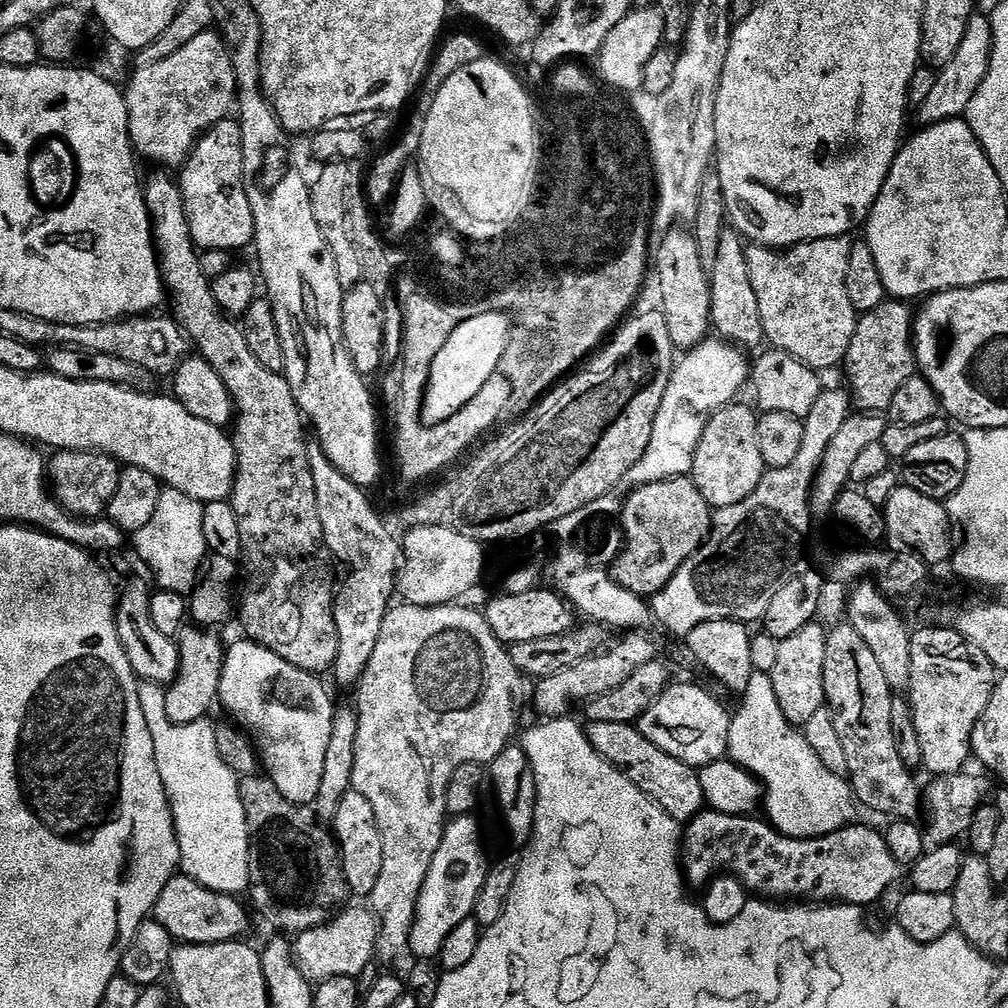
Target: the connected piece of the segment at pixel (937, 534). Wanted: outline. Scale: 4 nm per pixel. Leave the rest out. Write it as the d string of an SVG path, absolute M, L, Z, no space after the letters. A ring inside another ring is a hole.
M907 486L896 488L894 494L890 494L890 498L884 503L882 528L883 531L888 531L889 538L896 543L893 545L899 551L912 552L929 566L947 565L951 561L954 551L954 521L941 501L926 498L926 494L918 494L918 490Z

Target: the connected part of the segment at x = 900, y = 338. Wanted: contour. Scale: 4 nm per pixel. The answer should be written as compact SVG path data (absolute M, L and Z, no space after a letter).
M885 298L874 310L857 319L850 350L844 356L842 371L848 375L846 387L853 405L864 414L887 413L894 393L906 383L906 378L917 375L916 346L914 343L914 308L911 303Z

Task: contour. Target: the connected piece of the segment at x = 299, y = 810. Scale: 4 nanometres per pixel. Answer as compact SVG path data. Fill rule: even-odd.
M257 774L254 776L243 777L243 779L241 779L241 782L240 782L240 797L242 798L242 806L246 810L246 818L248 819L248 834L249 834L249 837L251 837L251 840L250 840L250 843L248 846L248 890L247 890L246 896L247 896L247 899L248 898L252 899L253 905L251 904L251 907L254 909L254 912L255 912L254 907L256 907L257 914L260 915L261 918L264 919L265 922L268 923L270 927L277 928L277 930L280 931L277 933L280 933L280 934L288 934L288 933L284 933L284 932L292 932L291 934L299 934L301 932L305 932L306 930L314 930L315 928L318 928L318 927L322 926L323 924L326 924L326 923L330 922L331 920L333 920L334 917L336 917L337 912L341 911L341 909L343 909L345 907L345 905L347 905L349 903L349 900L350 900L348 883L346 882L346 878L344 877L344 865L341 864L341 862L340 862L340 845L336 843L334 836L333 836L333 833L331 831L329 831L329 829L327 827L325 827L325 825L323 823L321 823L321 821L316 819L316 813L315 813L315 811L313 811L313 809L311 807L309 807L309 805L295 804L294 802L290 802L282 794L282 790L278 790L278 786L274 786L274 782L272 780L268 779L267 775Z

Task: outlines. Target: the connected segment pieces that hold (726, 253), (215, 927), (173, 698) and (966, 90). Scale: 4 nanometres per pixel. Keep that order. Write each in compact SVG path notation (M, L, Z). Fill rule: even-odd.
M728 226L718 242L718 254L710 262L711 327L715 331L717 328L723 339L744 350L759 349L765 343L762 314L758 314L758 297L750 283L750 268L746 266L747 253L748 248L740 233Z
M177 874L162 886L158 902L152 908L151 915L172 936L173 941L181 944L217 944L227 940L239 940L248 928L249 909L240 905L235 896L224 892L212 892L194 882L188 876Z
M188 626L178 637L180 649L180 669L171 684L167 685L166 718L175 724L193 724L209 715L212 703L217 703L220 694L220 679L224 665L225 641L216 636L207 636L207 631L196 626Z
M974 14L966 26L966 34L958 46L958 54L946 62L944 68L936 72L934 91L930 98L918 106L920 112L920 124L927 126L937 124L943 120L955 120L963 117L970 106L970 98L978 93L982 86L983 79L986 78L990 68L992 54L992 22L987 15L980 16Z

